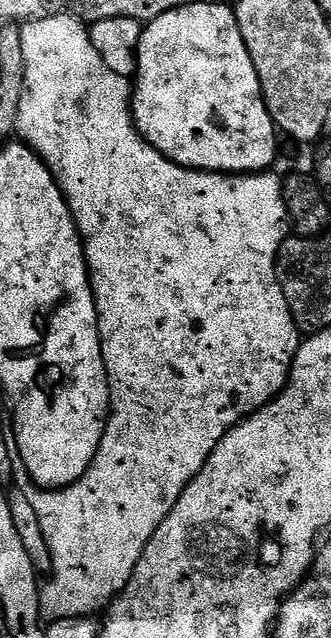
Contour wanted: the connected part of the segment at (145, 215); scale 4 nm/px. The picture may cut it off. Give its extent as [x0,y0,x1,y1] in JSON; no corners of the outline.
[17,16,303,621]

